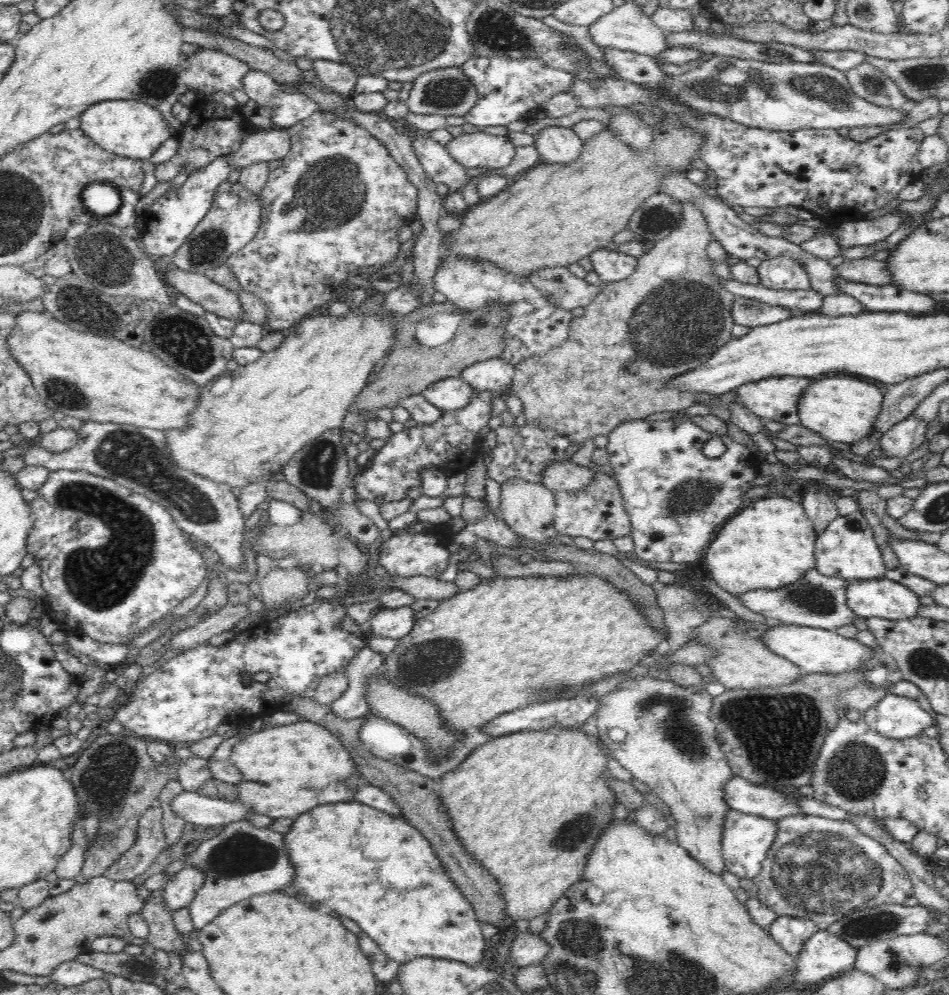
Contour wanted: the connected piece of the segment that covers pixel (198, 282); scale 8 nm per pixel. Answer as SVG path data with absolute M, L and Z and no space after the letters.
M180 268L166 272L165 283L174 286L208 312L237 322L242 321L242 305L238 299L238 291L216 284L205 275L186 272Z

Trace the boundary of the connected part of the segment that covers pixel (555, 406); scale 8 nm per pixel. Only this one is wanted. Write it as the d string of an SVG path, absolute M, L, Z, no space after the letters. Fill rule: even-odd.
M682 203L683 204L683 212L681 219L681 223L676 226L675 230L665 239L660 240L658 242L655 242L654 246L651 250L648 250L648 253L645 253L643 256L640 256L640 258L637 259L637 270L634 272L634 274L628 276L628 278L624 278L624 280L620 280L620 282L615 283L605 283L605 285L602 287L602 290L591 300L591 303L588 304L587 307L585 307L585 311L582 316L579 317L573 317L572 322L570 324L570 332L568 334L568 338L566 338L566 341L564 344L560 344L558 346L555 346L552 348L551 351L548 351L545 355L536 355L527 359L524 359L523 361L520 361L515 367L515 375L512 381L512 384L510 386L510 391L508 393L514 394L520 399L522 399L522 412L524 412L526 423L532 423L532 425L538 425L538 427L542 427L542 429L547 429L550 427L550 429L554 431L558 431L560 435L566 435L568 437L568 440L570 440L570 444L576 444L578 448L580 448L585 440L593 439L595 436L598 436L598 434L603 434L606 436L609 436L609 432L612 432L613 428L616 428L619 424L625 423L629 420L634 419L643 419L649 414L654 414L655 412L678 412L679 410L686 410L686 408L690 408L693 404L696 404L696 391L682 391L682 389L674 389L674 387L668 387L668 380L672 380L674 376L680 376L680 374L684 374L684 372L690 372L690 370L694 370L694 368L698 368L700 364L704 364L709 358L712 358L714 356L714 353L717 350L720 350L724 344L728 343L733 337L732 337L732 328L735 325L734 317L732 317L732 304L734 304L734 300L736 300L736 295L724 288L724 285L720 283L720 277L714 274L714 268L712 267L713 260L711 260L707 256L707 246L708 242L711 241L712 235L709 232L706 218L704 215L702 215L702 212L700 212L700 209L696 207L696 205L692 205L692 203Z

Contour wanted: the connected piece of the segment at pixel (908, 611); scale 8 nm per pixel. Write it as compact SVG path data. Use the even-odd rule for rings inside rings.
M889 578L854 579L846 588L846 604L858 616L904 620L918 617L923 603L903 584Z

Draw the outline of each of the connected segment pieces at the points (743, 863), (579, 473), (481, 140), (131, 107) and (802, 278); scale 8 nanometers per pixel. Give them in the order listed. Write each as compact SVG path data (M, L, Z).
M731 810L725 816L721 844L725 868L740 878L756 878L762 870L761 864L766 860L772 842L776 840L776 821L736 810Z
M571 460L549 464L544 470L541 483L553 493L575 493L585 489L594 479L597 479L592 469L579 466Z
M485 132L463 133L444 145L452 159L466 168L504 168L513 160L517 144L508 137Z
M106 100L98 104L92 104L88 110L81 113L79 128L104 150L113 152L118 156L140 160L148 160L168 138L175 136L175 134L170 133L168 123L157 108L137 100Z
M778 256L767 259L757 268L760 285L778 290L810 290L810 282L804 266L794 258Z

